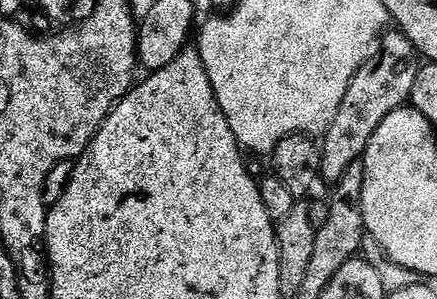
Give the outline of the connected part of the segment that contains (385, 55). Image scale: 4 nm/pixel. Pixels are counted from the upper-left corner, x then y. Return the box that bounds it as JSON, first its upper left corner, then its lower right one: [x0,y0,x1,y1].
[338,30,418,128]

